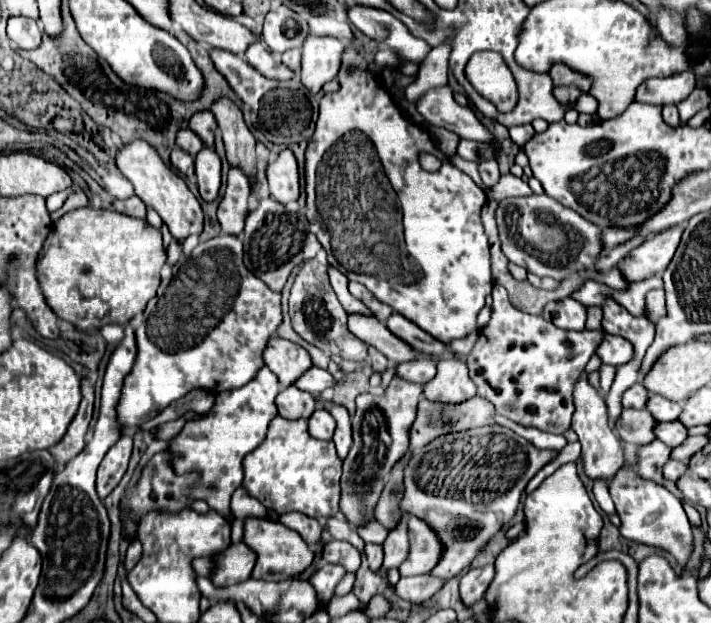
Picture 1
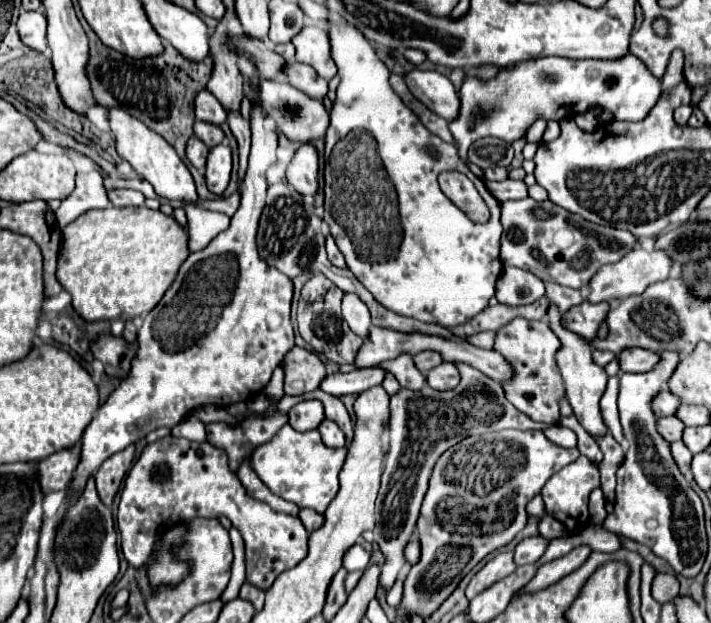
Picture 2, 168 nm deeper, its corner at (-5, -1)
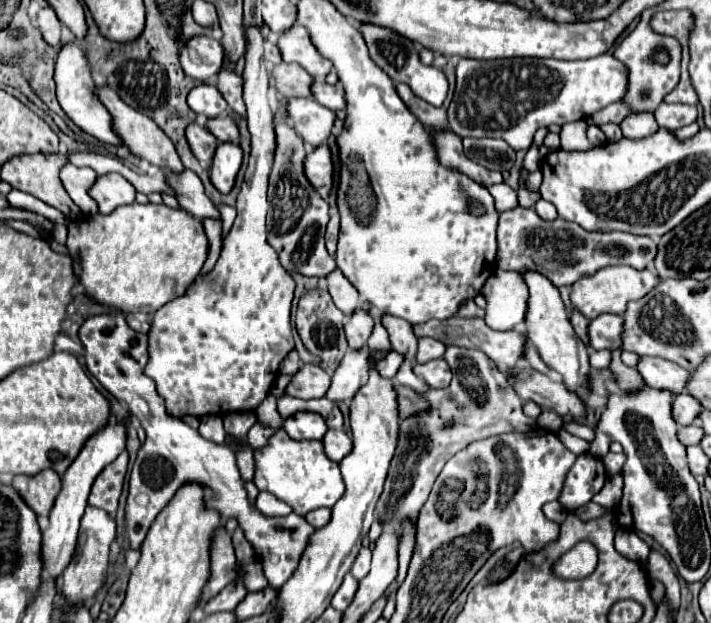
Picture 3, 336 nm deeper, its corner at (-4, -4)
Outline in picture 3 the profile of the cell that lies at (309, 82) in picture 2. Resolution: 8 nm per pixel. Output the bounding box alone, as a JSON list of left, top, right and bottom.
[314,82,346,110]

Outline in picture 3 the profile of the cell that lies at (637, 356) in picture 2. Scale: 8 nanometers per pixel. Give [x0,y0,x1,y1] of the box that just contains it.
[638,358,690,394]

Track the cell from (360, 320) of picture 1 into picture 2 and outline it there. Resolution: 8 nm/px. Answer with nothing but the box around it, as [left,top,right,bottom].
[343,293,371,339]

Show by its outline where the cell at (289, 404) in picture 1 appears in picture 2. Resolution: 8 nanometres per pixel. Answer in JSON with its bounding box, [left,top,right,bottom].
[289,401,323,431]

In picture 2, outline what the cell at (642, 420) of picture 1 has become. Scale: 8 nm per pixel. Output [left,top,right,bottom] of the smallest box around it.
[657,415,683,441]

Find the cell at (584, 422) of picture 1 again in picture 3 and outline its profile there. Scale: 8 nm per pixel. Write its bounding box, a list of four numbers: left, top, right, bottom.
[522,270,590,398]

